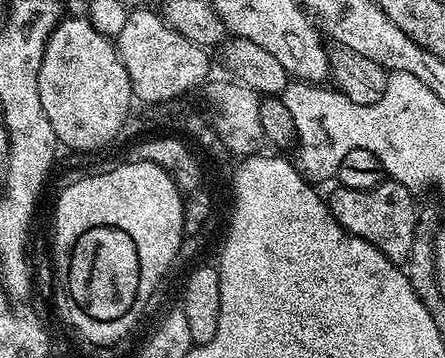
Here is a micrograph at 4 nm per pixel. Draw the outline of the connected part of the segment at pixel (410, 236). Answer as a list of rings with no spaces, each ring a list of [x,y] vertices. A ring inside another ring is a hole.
[[[386,181],[375,185],[375,189],[347,189],[334,186],[334,191],[327,195],[329,211],[339,221],[339,225],[347,233],[375,245],[383,257],[387,257],[392,263],[403,265],[411,253],[411,241],[415,241],[415,229],[419,218],[419,203],[416,203],[414,192],[408,191],[401,183]]]

